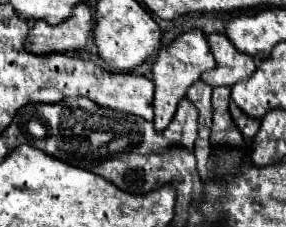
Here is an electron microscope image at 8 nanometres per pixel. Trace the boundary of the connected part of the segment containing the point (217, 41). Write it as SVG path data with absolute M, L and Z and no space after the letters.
M213 32L207 41L216 60L215 68L201 76L209 86L233 86L255 72L255 60L249 54L241 54L225 34Z

